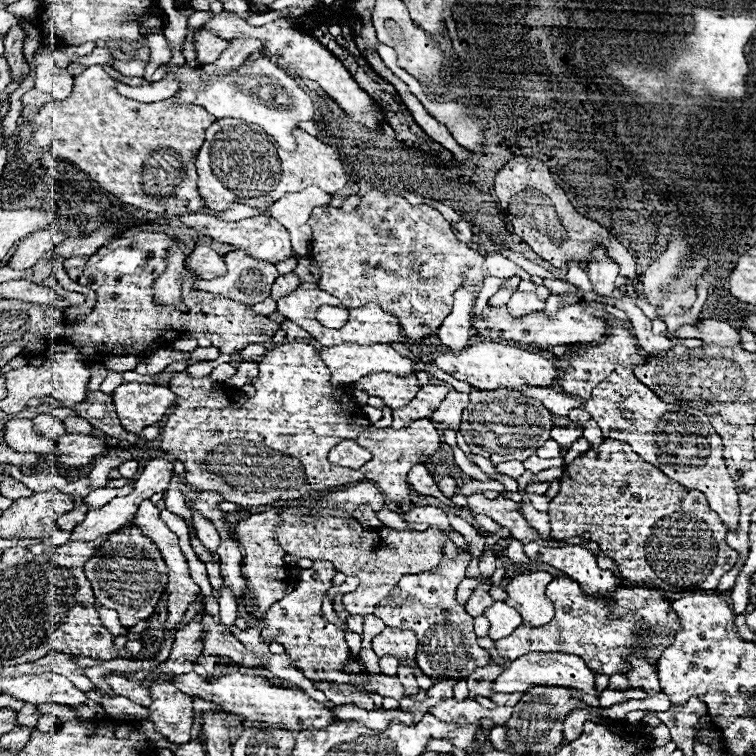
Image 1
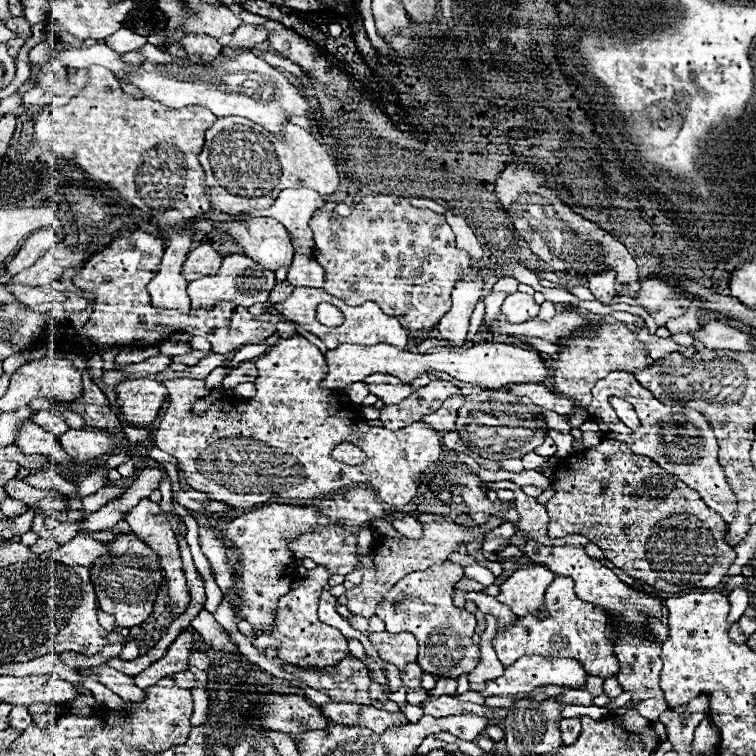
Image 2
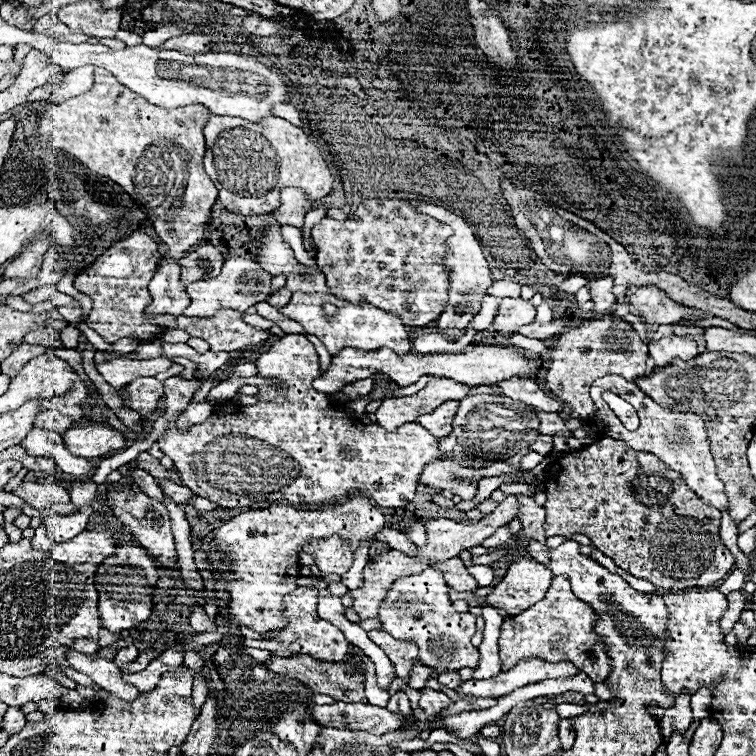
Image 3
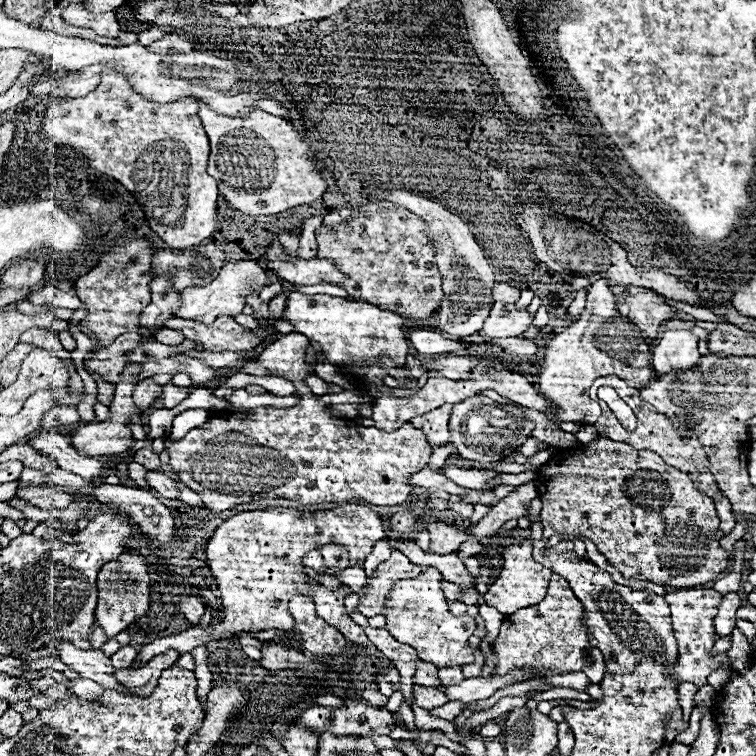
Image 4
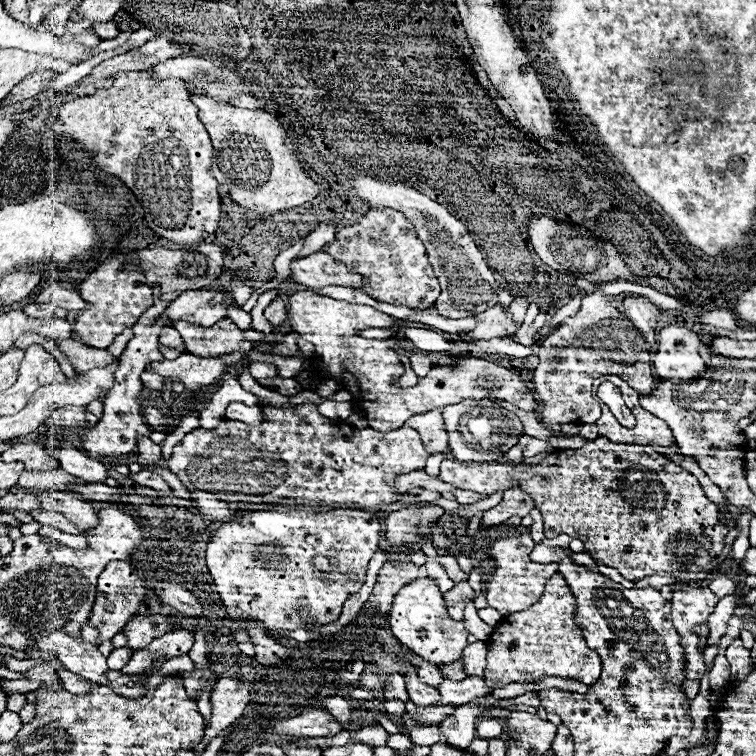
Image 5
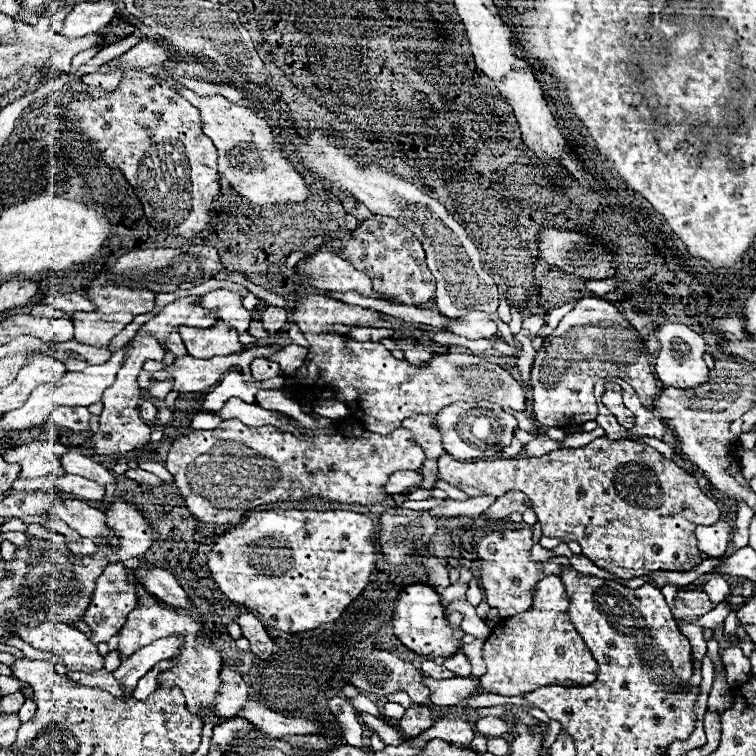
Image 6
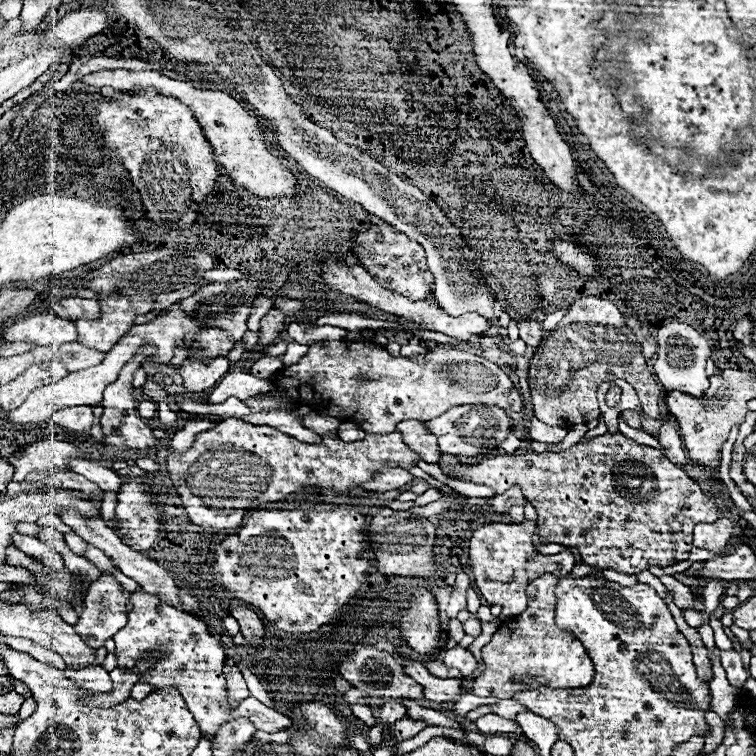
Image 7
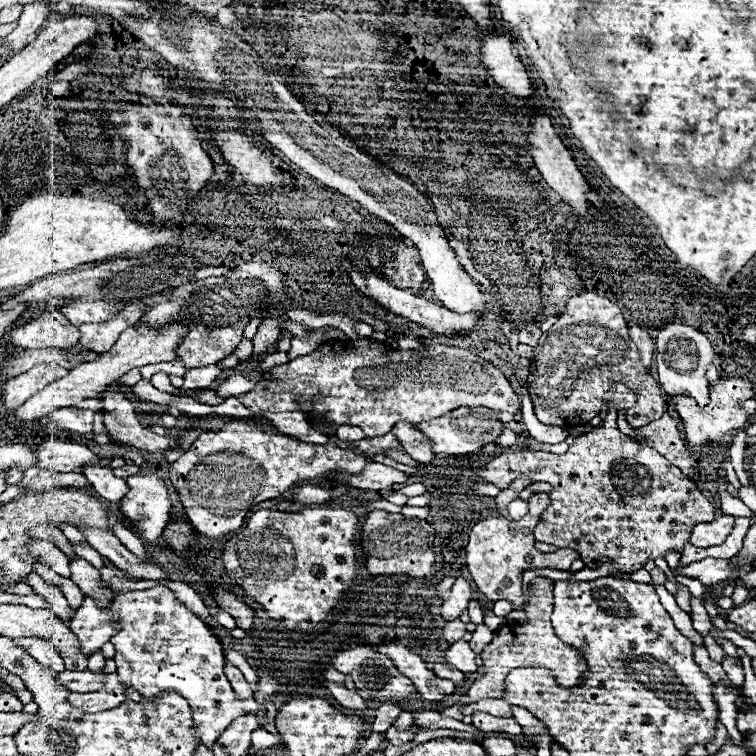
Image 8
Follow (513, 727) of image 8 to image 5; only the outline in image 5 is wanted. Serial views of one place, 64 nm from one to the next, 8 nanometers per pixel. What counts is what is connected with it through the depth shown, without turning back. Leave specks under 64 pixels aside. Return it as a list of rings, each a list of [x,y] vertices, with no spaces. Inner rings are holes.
[[[484,718],[484,720],[480,720],[476,732],[480,738],[486,738],[486,740],[498,738],[502,734],[502,724],[496,718]]]

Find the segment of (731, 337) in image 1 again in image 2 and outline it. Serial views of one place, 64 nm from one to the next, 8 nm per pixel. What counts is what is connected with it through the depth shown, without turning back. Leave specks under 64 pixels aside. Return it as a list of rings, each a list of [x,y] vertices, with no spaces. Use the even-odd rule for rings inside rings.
[[[706,320],[706,324],[700,330],[688,332],[690,336],[694,336],[696,340],[704,342],[706,348],[714,350],[714,348],[722,348],[722,350],[740,350],[746,352],[750,350],[750,342],[748,336],[728,324],[722,324],[718,320]]]

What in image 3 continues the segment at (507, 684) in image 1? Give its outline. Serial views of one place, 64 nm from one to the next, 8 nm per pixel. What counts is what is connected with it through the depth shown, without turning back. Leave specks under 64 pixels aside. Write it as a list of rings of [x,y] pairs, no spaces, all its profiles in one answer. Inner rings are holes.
[[[526,658],[520,660],[512,670],[502,672],[496,678],[468,680],[460,688],[456,688],[456,692],[476,698],[500,698],[528,684],[536,684],[550,678],[572,678],[576,674],[580,674],[580,670],[566,660],[552,664],[542,658]]]

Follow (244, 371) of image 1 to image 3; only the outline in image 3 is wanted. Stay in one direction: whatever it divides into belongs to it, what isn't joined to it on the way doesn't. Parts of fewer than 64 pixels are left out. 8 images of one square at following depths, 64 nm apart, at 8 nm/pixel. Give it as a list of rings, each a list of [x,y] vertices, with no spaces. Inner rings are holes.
[[[244,362],[244,364],[234,366],[232,374],[228,378],[232,378],[232,376],[236,376],[236,378],[250,378],[250,376],[256,376],[256,374],[258,374],[258,370],[256,370],[254,362]]]

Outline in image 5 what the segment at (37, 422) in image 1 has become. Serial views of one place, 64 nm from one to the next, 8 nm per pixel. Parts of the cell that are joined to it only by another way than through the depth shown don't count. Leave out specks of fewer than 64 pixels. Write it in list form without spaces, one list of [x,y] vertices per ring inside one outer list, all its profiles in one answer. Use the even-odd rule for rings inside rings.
[[[60,408],[56,412],[50,412],[48,424],[54,426],[68,426],[68,428],[86,428],[86,410],[84,408]]]

